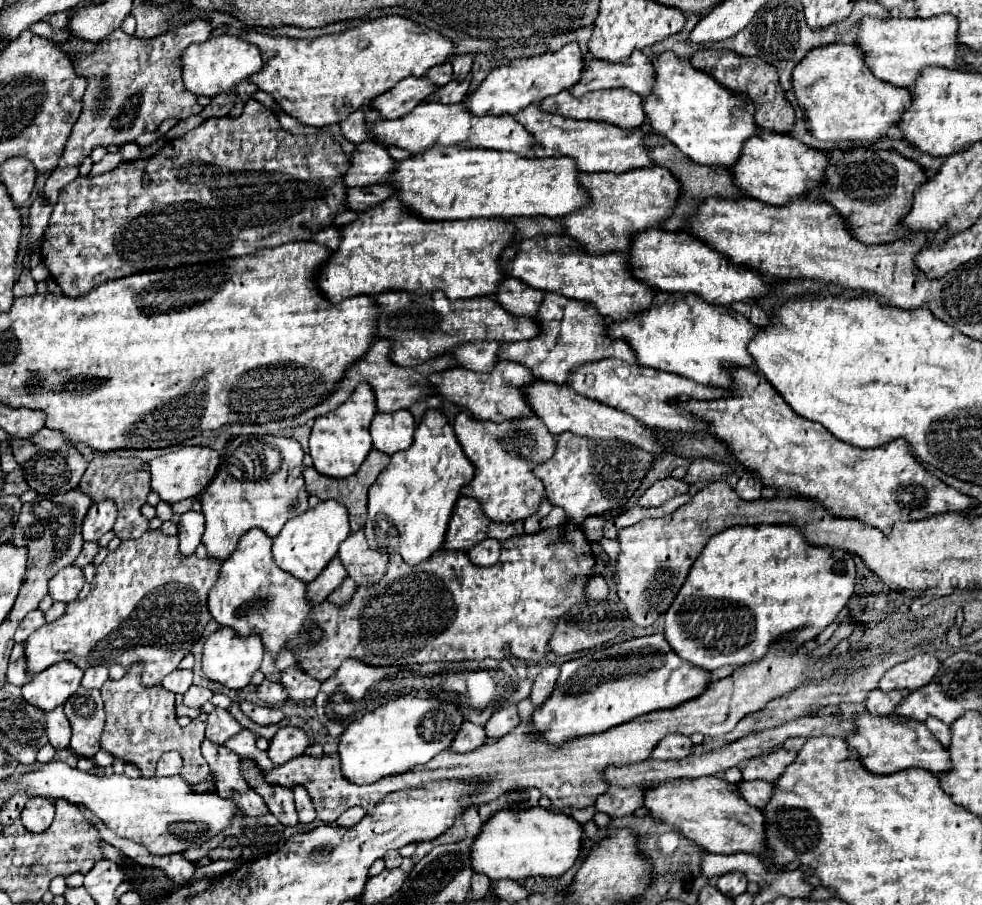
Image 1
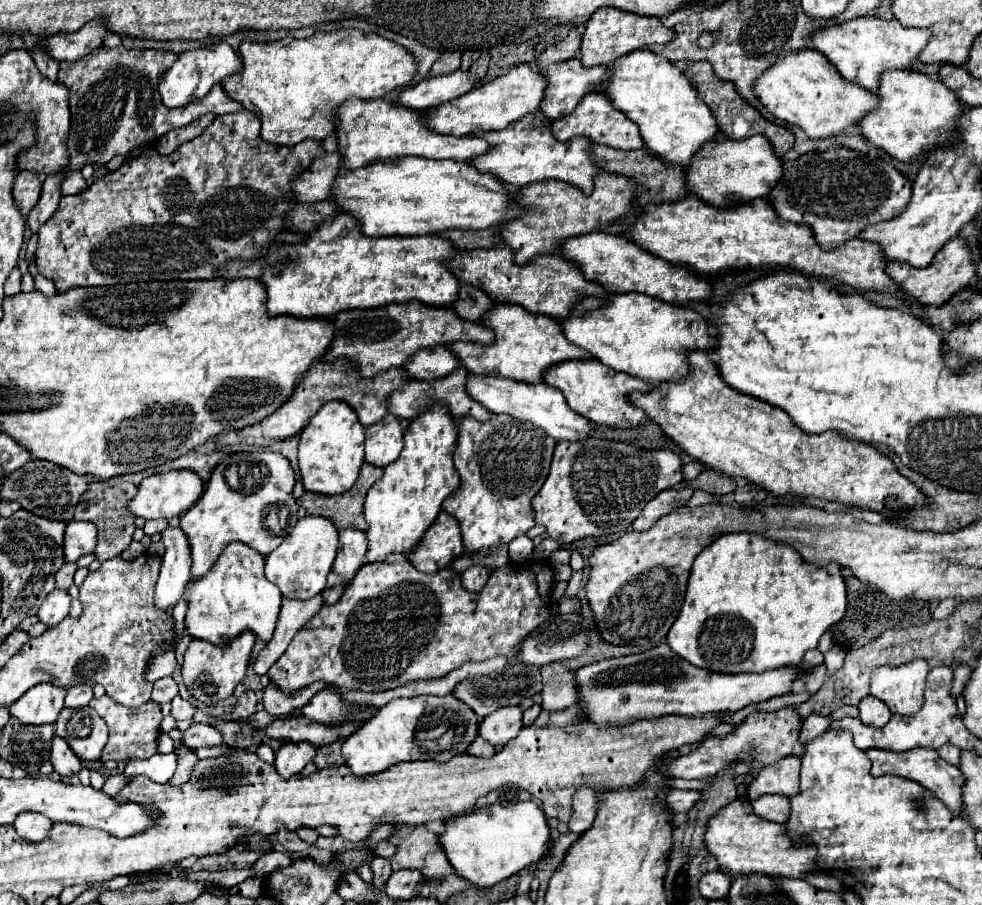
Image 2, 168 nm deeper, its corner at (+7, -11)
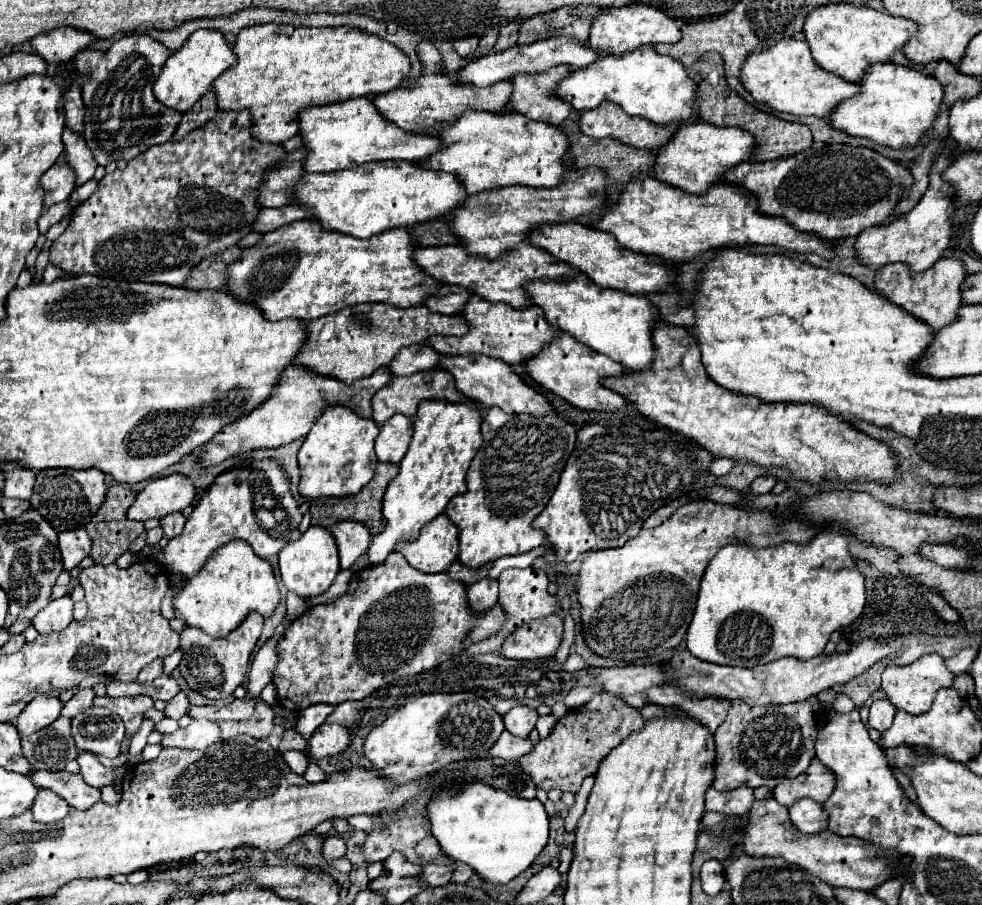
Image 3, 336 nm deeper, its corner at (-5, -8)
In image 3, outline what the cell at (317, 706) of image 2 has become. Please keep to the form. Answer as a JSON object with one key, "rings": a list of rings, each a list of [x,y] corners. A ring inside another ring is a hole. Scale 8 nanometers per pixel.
{"rings":[[[311,705],[299,713],[297,719],[297,733],[301,733],[305,739],[313,735],[313,731],[325,723],[325,719],[335,711],[333,705]]]}

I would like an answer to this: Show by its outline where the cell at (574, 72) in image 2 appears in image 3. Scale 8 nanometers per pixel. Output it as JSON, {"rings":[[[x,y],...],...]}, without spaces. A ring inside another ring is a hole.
{"rings":[[[551,67],[543,73],[521,73],[511,77],[513,95],[511,109],[523,113],[533,121],[543,121],[551,125],[563,125],[565,117],[571,115],[571,103],[563,101],[555,89],[561,79],[565,79],[573,69],[571,67]]]}

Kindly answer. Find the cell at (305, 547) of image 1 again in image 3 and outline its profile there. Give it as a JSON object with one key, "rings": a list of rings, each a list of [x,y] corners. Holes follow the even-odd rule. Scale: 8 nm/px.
{"rings":[[[311,525],[297,541],[291,541],[279,551],[279,571],[287,591],[295,595],[313,597],[325,593],[339,573],[339,551],[333,533],[323,525]]]}

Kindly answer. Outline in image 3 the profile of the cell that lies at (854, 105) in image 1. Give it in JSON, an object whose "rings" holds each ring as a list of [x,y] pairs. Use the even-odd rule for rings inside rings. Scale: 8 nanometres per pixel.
{"rings":[[[803,37],[783,39],[771,49],[751,53],[741,69],[741,79],[745,89],[771,109],[791,115],[815,115],[821,119],[829,119],[841,101],[859,93],[859,83],[843,81],[821,69],[811,57],[811,49]]]}

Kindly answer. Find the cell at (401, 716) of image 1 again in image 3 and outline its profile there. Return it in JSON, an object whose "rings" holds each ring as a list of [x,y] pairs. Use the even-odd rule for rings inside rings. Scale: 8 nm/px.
{"rings":[[[425,693],[415,701],[401,705],[379,727],[375,727],[363,745],[365,757],[375,769],[383,771],[395,783],[405,783],[431,775],[453,761],[485,757],[503,731],[501,715],[491,709],[485,697],[475,693]]]}

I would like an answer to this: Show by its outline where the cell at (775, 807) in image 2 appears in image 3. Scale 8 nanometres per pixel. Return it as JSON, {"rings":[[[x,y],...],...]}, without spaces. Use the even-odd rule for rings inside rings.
{"rings":[[[799,799],[789,807],[791,823],[801,833],[819,833],[827,827],[827,815],[823,813],[821,805],[811,799]]]}

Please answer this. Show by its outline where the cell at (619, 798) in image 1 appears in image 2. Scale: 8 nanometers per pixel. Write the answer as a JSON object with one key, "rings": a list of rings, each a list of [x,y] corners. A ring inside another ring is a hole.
{"rings":[[[669,790],[667,806],[671,812],[689,812],[699,800],[699,796],[701,796],[699,790]]]}

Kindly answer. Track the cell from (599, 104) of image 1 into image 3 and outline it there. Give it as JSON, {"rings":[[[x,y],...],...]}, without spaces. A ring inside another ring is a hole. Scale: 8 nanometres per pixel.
{"rings":[[[603,101],[595,109],[581,111],[579,129],[589,137],[615,137],[625,145],[635,149],[651,149],[657,151],[665,145],[667,139],[673,137],[675,129],[663,129],[651,125],[647,119],[627,115],[619,105],[611,101]]]}

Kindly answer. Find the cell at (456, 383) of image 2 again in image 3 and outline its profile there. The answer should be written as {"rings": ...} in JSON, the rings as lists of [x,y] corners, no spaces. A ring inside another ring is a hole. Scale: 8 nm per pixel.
{"rings":[[[435,369],[435,371],[415,373],[411,377],[393,377],[393,381],[387,387],[379,389],[373,395],[373,419],[377,423],[385,423],[395,413],[403,413],[407,417],[413,417],[417,413],[419,403],[425,399],[447,399],[453,403],[471,403],[469,397],[465,397],[463,393],[459,393],[455,389],[455,379],[451,379],[451,375],[445,373],[445,369]]]}

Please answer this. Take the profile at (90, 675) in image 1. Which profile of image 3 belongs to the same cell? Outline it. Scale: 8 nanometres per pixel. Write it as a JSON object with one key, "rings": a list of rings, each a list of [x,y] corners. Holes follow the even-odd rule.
{"rings":[[[87,687],[87,689],[77,689],[77,693],[63,705],[61,715],[73,719],[75,715],[87,711],[87,709],[93,705],[93,699],[95,699],[95,691],[93,691],[91,687]]]}

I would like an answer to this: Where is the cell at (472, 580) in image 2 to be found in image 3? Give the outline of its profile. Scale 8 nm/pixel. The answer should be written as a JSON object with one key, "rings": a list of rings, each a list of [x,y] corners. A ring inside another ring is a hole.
{"rings":[[[485,577],[485,579],[469,585],[467,597],[469,597],[471,609],[475,609],[477,613],[491,609],[497,603],[497,581]]]}

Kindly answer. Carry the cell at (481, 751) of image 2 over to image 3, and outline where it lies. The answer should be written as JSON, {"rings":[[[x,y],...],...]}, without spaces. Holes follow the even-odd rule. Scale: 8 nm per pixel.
{"rings":[[[503,731],[499,741],[495,741],[495,745],[491,747],[489,757],[499,757],[505,761],[517,761],[519,757],[523,757],[531,749],[533,749],[533,743],[529,739],[521,739],[521,737],[515,737],[515,735]]]}

